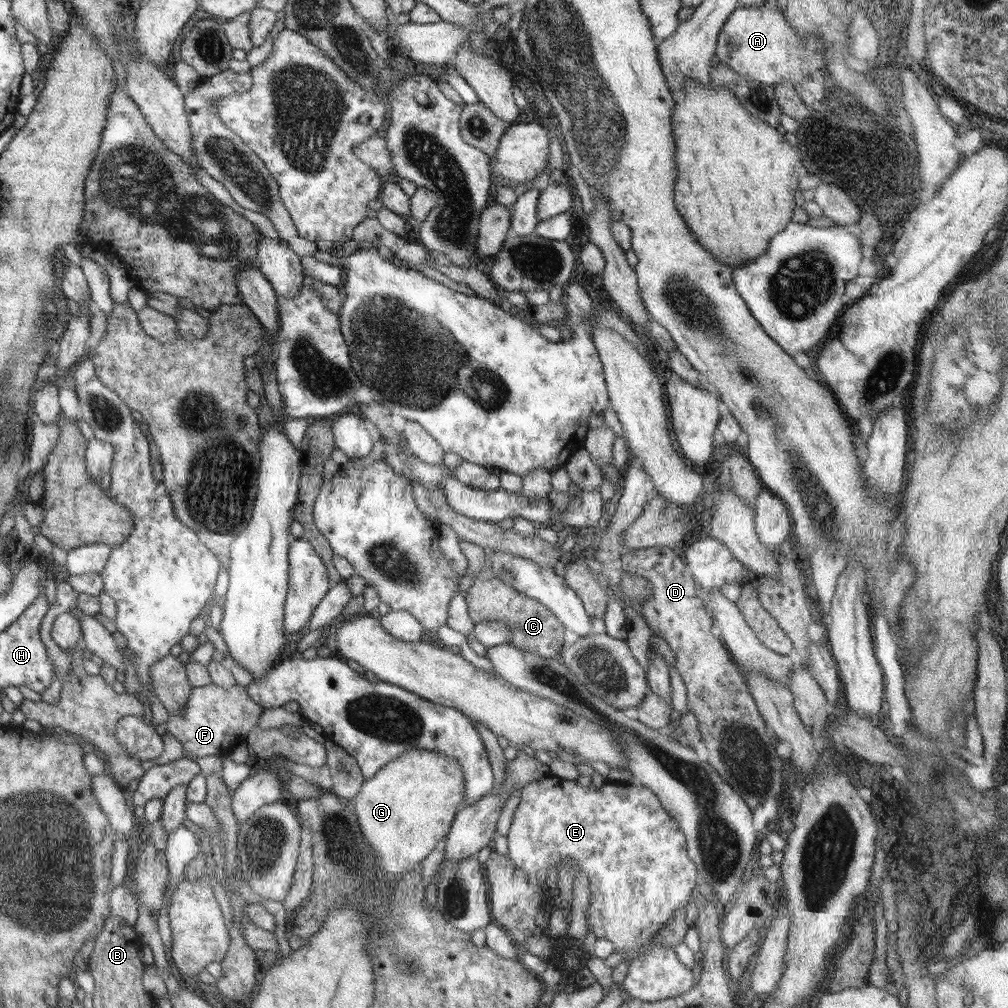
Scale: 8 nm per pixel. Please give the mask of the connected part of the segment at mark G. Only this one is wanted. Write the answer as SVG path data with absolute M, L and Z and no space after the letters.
M408 749L398 756L398 759L389 763L389 765L384 765L377 774L369 779L365 779L362 783L360 792L350 801L352 809L357 815L359 825L361 826L362 834L365 836L367 843L371 846L371 849L374 850L374 854L378 856L378 866L380 870L386 870L386 874L382 874L382 880L396 880L396 878L404 878L405 872L410 871L420 871L421 866L420 862L434 850L434 846L444 840L449 834L450 824L456 820L456 812L461 810L466 805L466 778L465 772L463 771L463 766L458 764L456 760L450 760L438 752L430 752L428 749Z

